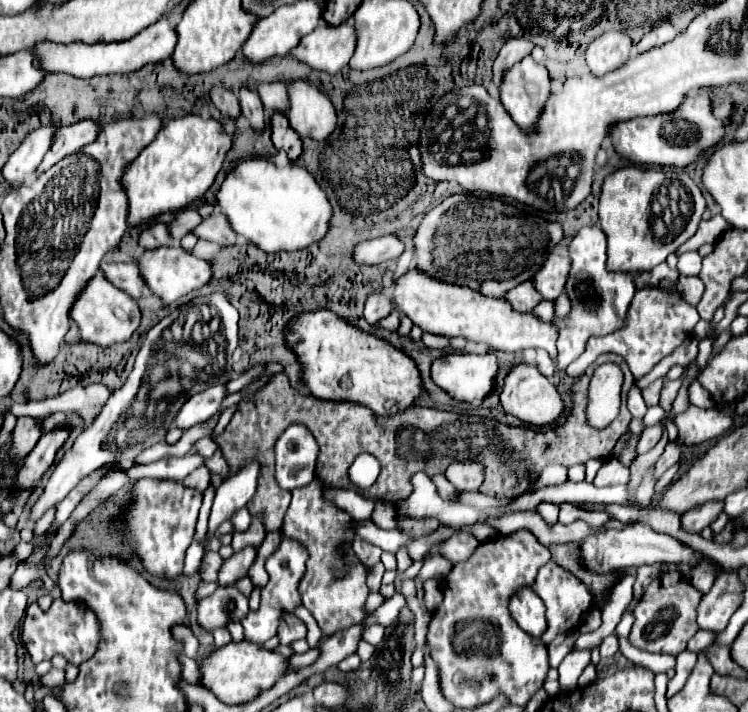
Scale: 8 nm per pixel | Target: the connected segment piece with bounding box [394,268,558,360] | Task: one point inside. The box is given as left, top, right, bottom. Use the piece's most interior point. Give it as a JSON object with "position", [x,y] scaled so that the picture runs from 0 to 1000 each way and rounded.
{"position":[584,431]}

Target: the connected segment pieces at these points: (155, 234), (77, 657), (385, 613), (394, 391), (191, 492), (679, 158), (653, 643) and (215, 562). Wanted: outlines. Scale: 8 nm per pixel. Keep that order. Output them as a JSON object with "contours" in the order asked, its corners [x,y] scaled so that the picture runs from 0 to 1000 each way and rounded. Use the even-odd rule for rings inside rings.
{"contours":[[[[209,312],[206,317],[195,320],[187,329],[184,343],[190,348],[195,348],[195,351],[206,351],[206,348],[214,348],[214,346],[227,346],[227,323],[225,323],[225,317],[219,317],[217,312]]],[[[75,840],[64,860],[59,860],[48,846],[35,854],[35,868],[29,876],[29,902],[43,921],[43,930],[67,927],[72,919],[83,919],[91,930],[107,935],[112,927],[123,924],[134,902],[132,875],[128,864],[115,851],[106,853],[98,844],[87,846]]],[[[527,834],[521,843],[516,843],[508,854],[500,857],[497,865],[487,868],[487,879],[497,879],[497,876],[511,876],[511,879],[521,879],[521,874],[527,874],[527,868],[532,868],[535,857],[540,854],[543,840],[537,834]]],[[[439,435],[409,438],[393,447],[385,483],[398,497],[406,514],[406,537],[422,559],[479,565],[505,584],[521,584],[556,570],[572,553],[556,508],[543,494],[521,486],[516,478],[481,466]]],[[[190,671],[179,685],[179,702],[168,722],[174,750],[179,750],[182,775],[193,798],[209,809],[233,812],[243,806],[246,778],[259,756],[262,730],[267,716],[270,694],[259,685],[249,685],[238,674]]],[[[925,135],[898,157],[882,163],[858,163],[829,171],[816,183],[821,208],[829,219],[842,222],[850,230],[880,230],[880,233],[922,233],[930,222],[960,205],[968,197],[973,171],[960,169],[952,160],[952,140],[947,135]]],[[[882,806],[872,823],[864,826],[858,843],[850,848],[850,871],[840,890],[845,907],[864,913],[864,916],[890,916],[890,919],[909,919],[917,910],[917,902],[933,888],[930,876],[930,851],[939,840],[912,806]],[[882,817],[882,823],[880,823]],[[901,913],[901,916],[898,916]]],[[[278,772],[270,784],[270,792],[267,792],[267,812],[273,817],[289,817],[294,795],[297,795],[297,784],[291,781],[291,775]]]]}

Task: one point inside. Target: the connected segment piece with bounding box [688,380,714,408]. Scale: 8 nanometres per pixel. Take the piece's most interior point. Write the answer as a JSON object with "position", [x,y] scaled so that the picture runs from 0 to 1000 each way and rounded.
{"position":[937,559]}

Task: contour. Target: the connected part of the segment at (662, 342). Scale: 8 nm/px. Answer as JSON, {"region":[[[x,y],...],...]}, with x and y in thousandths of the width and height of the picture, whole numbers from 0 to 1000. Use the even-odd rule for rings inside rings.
{"region":[[[858,404],[850,410],[842,438],[840,438],[840,455],[807,475],[789,475],[783,483],[783,492],[757,517],[757,525],[765,531],[775,531],[783,517],[810,494],[821,494],[837,506],[842,514],[848,531],[856,531],[866,525],[888,500],[898,497],[904,486],[909,486],[914,478],[925,472],[928,458],[933,455],[936,441],[933,435],[920,427],[906,410],[888,407],[888,404]]]}

